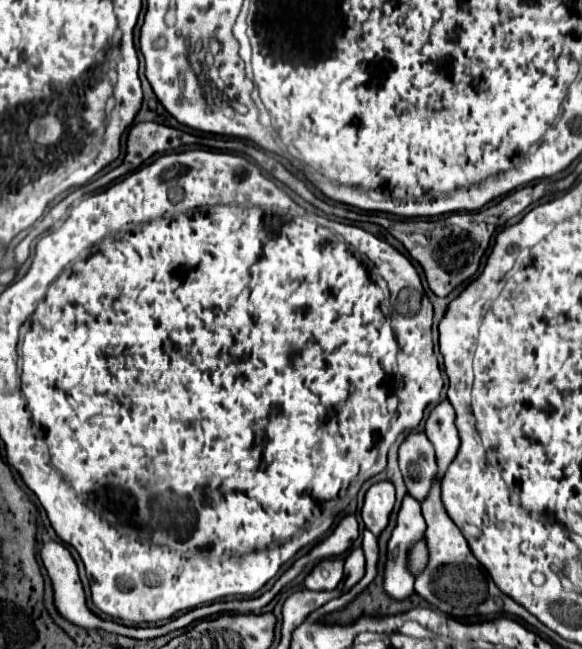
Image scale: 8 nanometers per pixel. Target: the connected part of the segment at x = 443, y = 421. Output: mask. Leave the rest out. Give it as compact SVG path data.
M441 401L425 423L425 435L435 447L437 465L441 475L447 471L459 451L459 431L455 427L455 411L449 401Z

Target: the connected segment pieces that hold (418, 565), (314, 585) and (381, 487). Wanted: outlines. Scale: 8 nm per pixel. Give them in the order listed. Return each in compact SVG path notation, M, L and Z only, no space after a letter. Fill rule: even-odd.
M419 539L409 551L407 551L407 569L411 575L421 575L425 563L429 561L429 549L427 541Z
M343 559L321 561L305 579L309 591L333 591L343 579Z
M381 481L369 487L365 495L365 503L361 509L363 523L365 527L379 537L379 533L387 527L389 523L389 513L393 511L395 505L395 487L389 481Z

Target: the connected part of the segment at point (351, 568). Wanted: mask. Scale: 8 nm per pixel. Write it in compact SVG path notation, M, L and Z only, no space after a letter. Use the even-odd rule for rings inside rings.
M353 549L353 551L355 553L351 553L345 563L345 573L353 573L353 581L359 581L365 573L365 559L363 559L361 549Z

